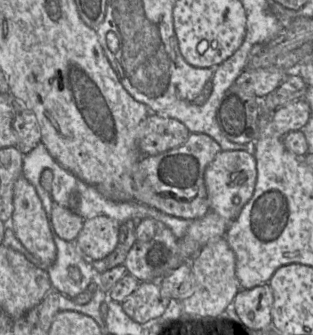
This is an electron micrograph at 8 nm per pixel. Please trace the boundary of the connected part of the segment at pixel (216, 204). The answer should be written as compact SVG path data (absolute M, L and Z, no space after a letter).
M222 150L207 166L204 173L210 210L229 222L233 221L253 196L256 180L257 162L254 155L243 150Z

